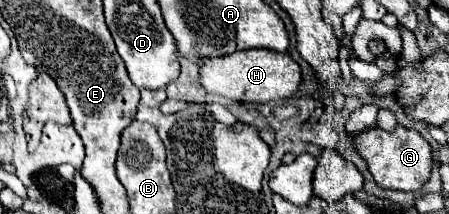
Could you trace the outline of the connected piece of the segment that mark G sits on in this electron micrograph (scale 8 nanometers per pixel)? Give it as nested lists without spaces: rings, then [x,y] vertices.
[[[396,125],[394,131],[384,129],[366,129],[354,135],[356,151],[368,161],[368,167],[376,179],[376,183],[384,189],[398,189],[398,191],[418,191],[430,179],[432,171],[432,147],[430,143],[412,129]]]

